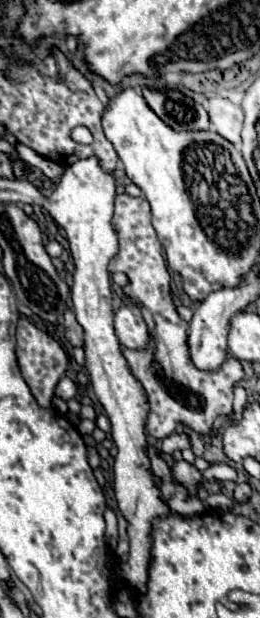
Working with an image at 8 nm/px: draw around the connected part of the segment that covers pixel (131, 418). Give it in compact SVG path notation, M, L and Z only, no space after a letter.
M97 157L79 159L77 163L69 165L53 189L53 193L45 199L43 207L51 213L51 217L65 229L71 255L75 261L75 275L71 287L71 299L75 305L75 315L79 325L85 331L85 359L87 371L93 383L93 391L101 405L107 411L107 417L113 427L113 439L117 445L115 457L115 497L117 507L129 521L129 539L131 539L131 553L127 567L121 567L119 575L127 579L137 591L143 593L147 583L147 565L149 565L149 547L151 547L151 521L155 517L163 517L169 513L169 507L155 487L149 459L145 455L145 417L147 417L147 397L143 387L131 371L127 369L127 361L121 355L119 341L113 331L113 307L111 307L111 283L109 283L109 261L119 251L119 239L113 231L113 203L117 195L117 181L111 171L105 171L99 165Z

